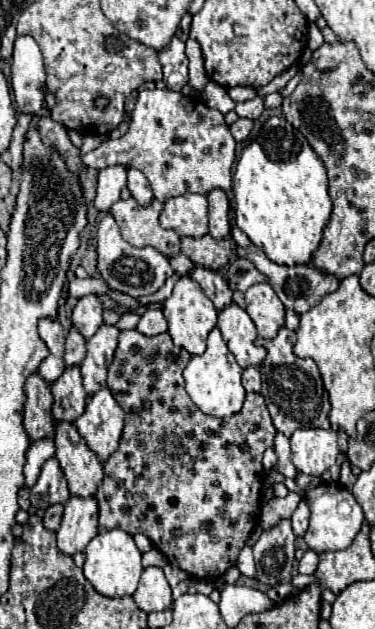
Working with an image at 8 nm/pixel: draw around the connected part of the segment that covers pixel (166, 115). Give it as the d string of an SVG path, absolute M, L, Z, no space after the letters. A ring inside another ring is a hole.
M155 88L140 90L127 134L117 140L107 140L95 150L83 156L83 164L93 170L107 166L127 166L141 170L159 202L167 198L181 196L185 192L209 194L215 188L227 192L230 200L229 220L231 237L237 246L246 249L250 240L235 224L232 192L232 166L235 162L235 146L229 126L223 120L223 114L215 108L209 108L203 100L185 98L181 92Z

